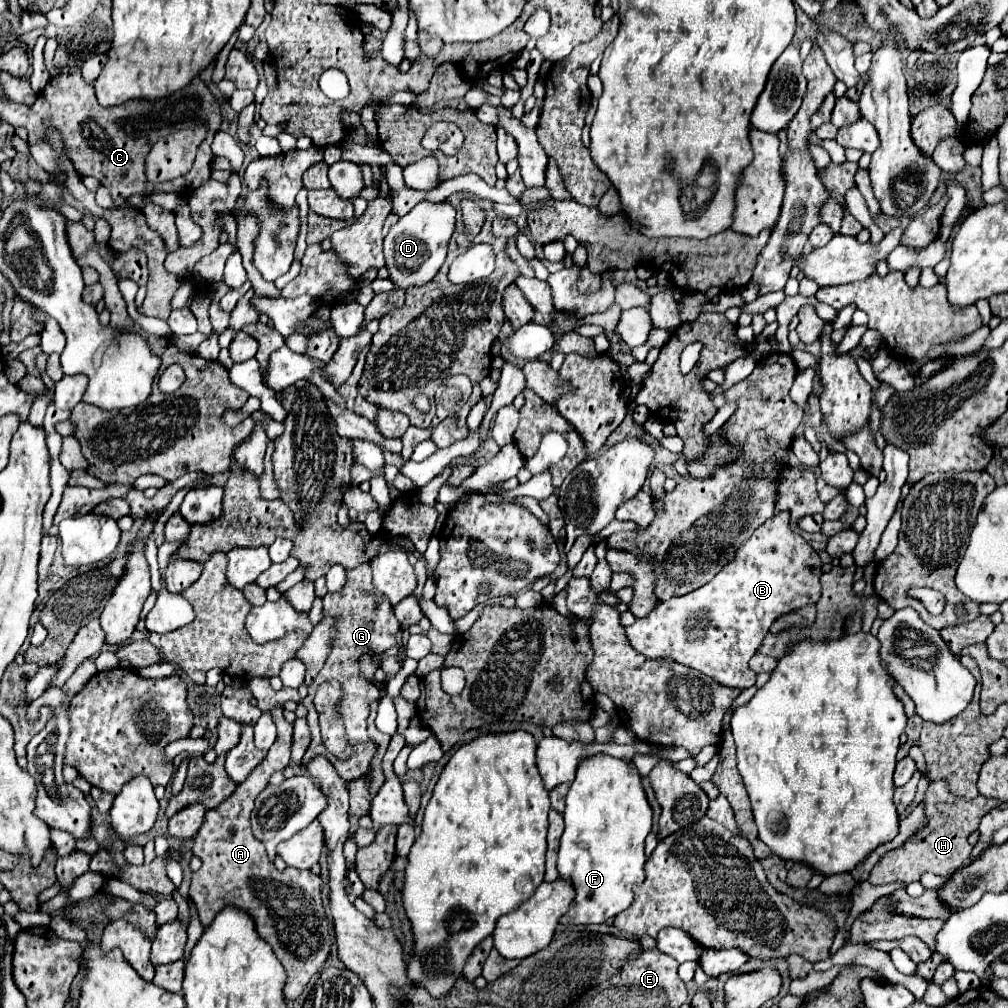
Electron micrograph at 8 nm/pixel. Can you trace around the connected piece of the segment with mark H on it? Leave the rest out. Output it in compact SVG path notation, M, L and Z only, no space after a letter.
M932 781L928 791L926 791L926 817L928 817L928 827L918 831L908 843L902 847L886 853L870 871L870 883L872 885L886 885L894 881L902 881L904 887L912 881L918 881L922 873L930 871L934 875L946 877L948 873L956 871L960 865L964 865L970 859L972 845L968 843L968 835L978 829L980 819L994 807L998 807L1000 801L988 799L978 795L972 801L958 799L948 791L946 781Z

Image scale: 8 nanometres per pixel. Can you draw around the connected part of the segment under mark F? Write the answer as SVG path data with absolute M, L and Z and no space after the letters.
M594 755L584 761L566 795L564 833L560 837L558 873L570 881L576 897L566 913L572 925L604 923L634 901L634 887L644 881L644 839L652 829L652 809L632 761Z

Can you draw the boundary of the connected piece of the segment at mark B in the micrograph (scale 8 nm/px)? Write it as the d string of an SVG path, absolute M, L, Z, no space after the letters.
M788 513L770 517L752 533L752 537L736 551L734 559L710 583L688 595L658 603L648 617L636 619L630 627L626 627L626 637L636 653L648 659L672 659L712 677L712 681L726 687L752 687L756 673L750 671L748 661L758 651L758 645L766 637L772 623L782 615L798 611L806 605L816 605L820 599L820 557L802 535L790 531L788 519Z

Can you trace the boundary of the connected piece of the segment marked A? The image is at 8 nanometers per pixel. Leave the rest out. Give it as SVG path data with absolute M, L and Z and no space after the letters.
M276 715L274 721L278 727L278 737L266 759L242 785L236 787L236 791L224 803L206 813L204 825L192 845L192 853L200 857L202 867L192 873L190 897L196 903L204 929L224 907L246 911L254 919L256 933L272 947L274 955L286 969L288 979L284 985L284 997L298 999L306 983L322 969L326 957L330 955L330 923L320 899L322 879L310 871L298 871L294 867L288 867L284 873L280 873L268 861L264 845L252 835L250 813L256 795L268 785L270 775L278 769L284 769L290 761L292 723L288 723L282 715Z

